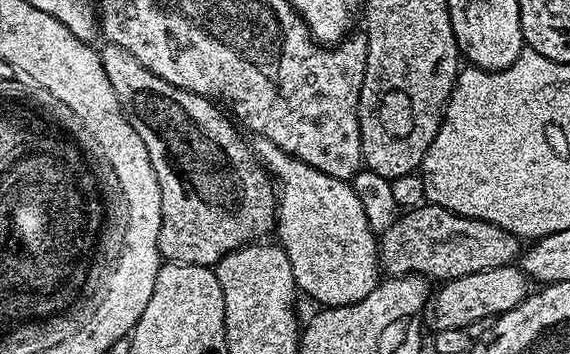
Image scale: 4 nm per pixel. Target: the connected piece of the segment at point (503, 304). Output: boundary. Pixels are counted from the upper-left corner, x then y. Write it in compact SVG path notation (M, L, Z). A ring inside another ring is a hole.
M510 264L506 267L490 267L490 271L474 271L474 275L462 275L453 281L443 282L437 289L440 290L437 293L435 290L430 297L433 330L466 329L468 325L477 322L478 319L483 319L487 316L497 318L500 314L510 311L522 303L530 294L530 278L523 269L515 264Z

